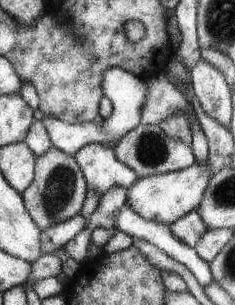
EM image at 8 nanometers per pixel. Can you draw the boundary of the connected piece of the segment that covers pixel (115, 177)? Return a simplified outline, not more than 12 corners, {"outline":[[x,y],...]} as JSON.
{"outline":[[101,143],[83,146],[74,157],[87,190],[105,194],[139,180]]}

